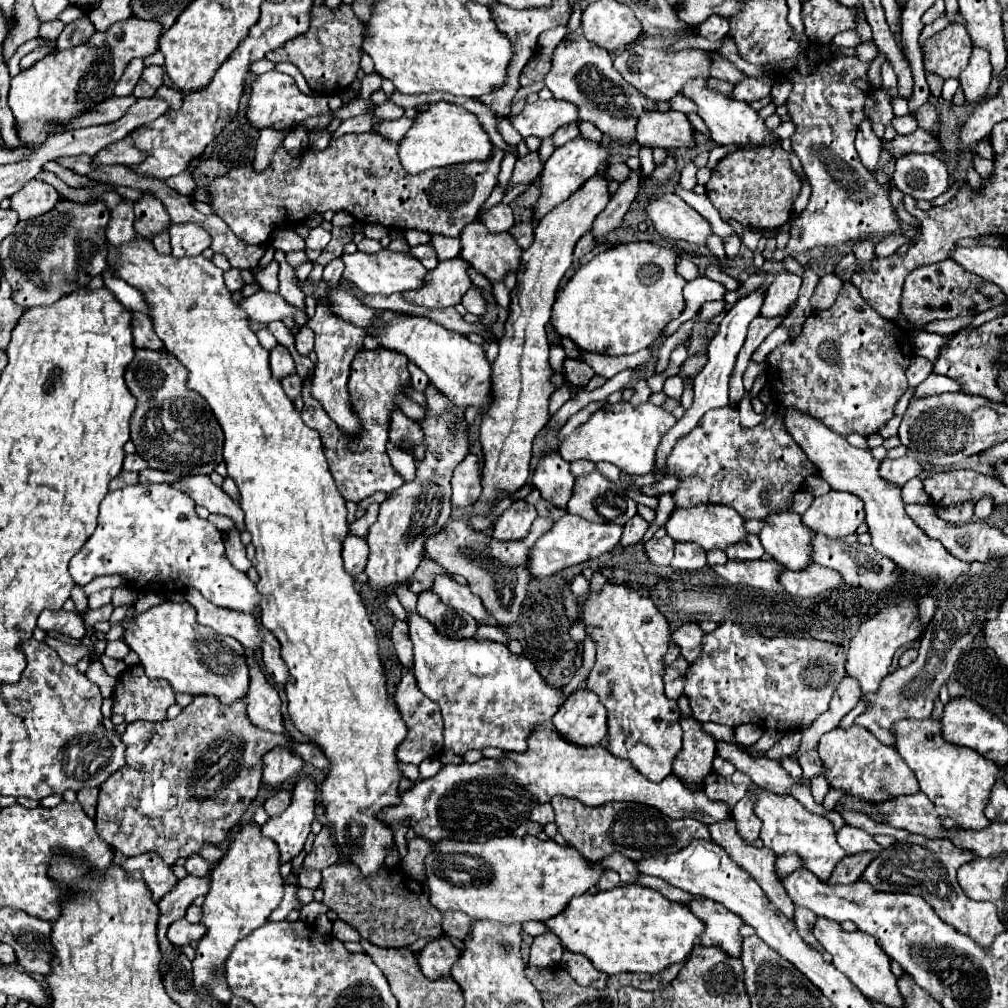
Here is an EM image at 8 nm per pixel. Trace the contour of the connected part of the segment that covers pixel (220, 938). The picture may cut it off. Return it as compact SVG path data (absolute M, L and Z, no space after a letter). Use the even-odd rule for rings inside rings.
M247 824L235 836L229 852L211 870L211 890L203 902L201 922L207 926L205 936L199 940L193 960L193 984L197 994L211 996L219 1002L229 1002L233 994L225 984L225 960L233 952L237 940L243 940L267 922L269 914L283 898L283 880L279 876L279 852L273 840L261 836L259 824Z

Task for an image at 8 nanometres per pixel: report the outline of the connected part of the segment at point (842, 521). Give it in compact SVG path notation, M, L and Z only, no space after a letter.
M837 490L815 498L803 514L803 524L813 534L823 534L831 540L853 534L861 522L865 522L863 500L849 492Z

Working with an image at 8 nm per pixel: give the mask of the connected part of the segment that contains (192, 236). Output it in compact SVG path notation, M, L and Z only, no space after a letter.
M189 222L189 224L171 224L169 234L171 234L171 248L173 248L171 254L175 258L199 256L211 244L209 234L193 222Z

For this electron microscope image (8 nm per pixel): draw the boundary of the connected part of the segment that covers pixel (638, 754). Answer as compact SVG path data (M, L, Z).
M607 582L599 594L591 592L583 610L577 608L577 600L569 588L563 588L563 600L571 622L583 620L587 624L587 634L591 634L593 640L597 642L597 660L591 674L587 676L587 688L599 696L599 700L609 712L609 722L607 722L609 752L613 752L619 758L631 760L631 764L649 780L653 782L663 780L667 774L671 774L673 756L681 750L681 738L683 738L679 726L681 710L677 706L677 700L669 700L663 692L663 674L665 674L663 658L667 654L667 646L671 640L667 620L649 598L643 598L637 592L629 592L621 584Z

